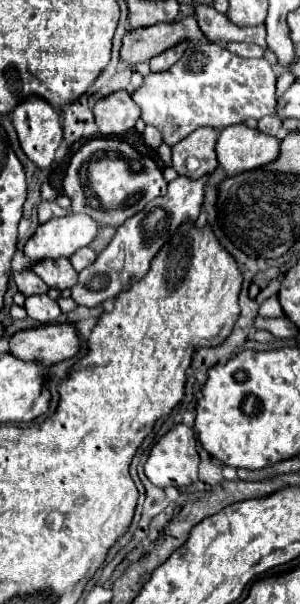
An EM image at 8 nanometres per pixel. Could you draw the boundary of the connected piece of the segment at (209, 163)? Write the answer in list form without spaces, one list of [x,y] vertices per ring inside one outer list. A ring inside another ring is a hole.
[[[199,128],[189,138],[183,138],[179,144],[173,146],[173,162],[171,166],[179,176],[185,178],[201,178],[211,174],[217,168],[217,156],[215,156],[215,142],[217,132],[211,128]],[[197,158],[199,168],[189,170],[187,160]]]

